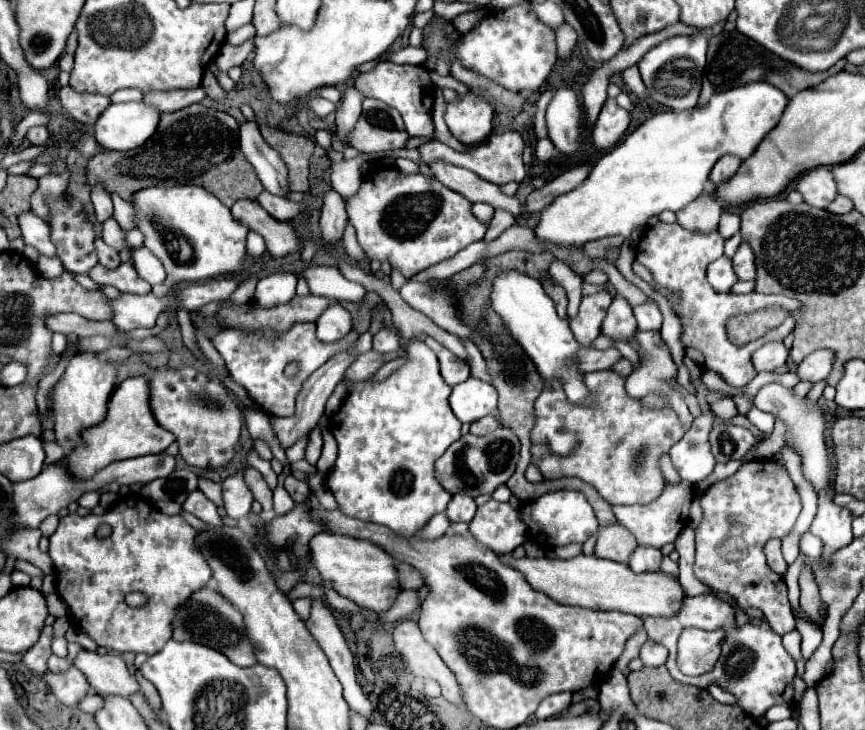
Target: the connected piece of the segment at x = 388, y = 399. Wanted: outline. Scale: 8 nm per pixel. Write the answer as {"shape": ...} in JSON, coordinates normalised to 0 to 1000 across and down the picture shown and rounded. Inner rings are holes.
{"shape":[[[488,467],[474,470],[469,484],[472,495],[449,519],[437,525],[430,525],[428,519],[409,525],[393,563],[382,574],[382,590],[391,604],[391,629],[379,648],[377,664],[386,675],[391,697],[398,705],[446,719],[460,733],[474,736],[488,725],[499,705],[511,703],[523,684],[523,678],[506,662],[502,634],[525,604],[532,601],[532,577],[520,560],[518,544],[523,530],[511,519],[504,486]]]}

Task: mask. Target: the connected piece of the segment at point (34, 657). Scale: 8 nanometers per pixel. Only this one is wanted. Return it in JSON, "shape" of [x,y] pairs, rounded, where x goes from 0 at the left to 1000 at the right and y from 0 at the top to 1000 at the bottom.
{"shape":[[[51,859],[46,875],[44,875],[44,878],[28,895],[25,905],[28,905],[28,911],[30,911],[37,922],[42,922],[42,925],[51,925],[51,922],[55,919],[53,905],[55,905],[55,900],[60,897],[60,889],[58,889],[60,875],[62,875],[62,864],[60,864],[60,859]]]}

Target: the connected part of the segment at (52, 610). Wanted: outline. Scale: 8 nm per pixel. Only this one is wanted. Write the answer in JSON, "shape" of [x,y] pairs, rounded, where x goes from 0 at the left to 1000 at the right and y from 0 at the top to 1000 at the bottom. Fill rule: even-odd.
{"shape":[[[60,812],[60,815],[53,815],[53,829],[55,829],[55,840],[62,842],[62,845],[76,845],[76,826],[72,823],[69,815]]]}

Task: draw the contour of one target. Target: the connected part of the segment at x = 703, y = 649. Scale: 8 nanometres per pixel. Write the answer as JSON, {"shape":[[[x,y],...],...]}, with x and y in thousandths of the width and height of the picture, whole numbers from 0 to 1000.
{"shape":[[[793,862],[784,878],[784,914],[791,925],[812,925],[825,914],[832,900],[832,878],[837,875],[837,862],[821,867],[805,867],[805,862]]]}

